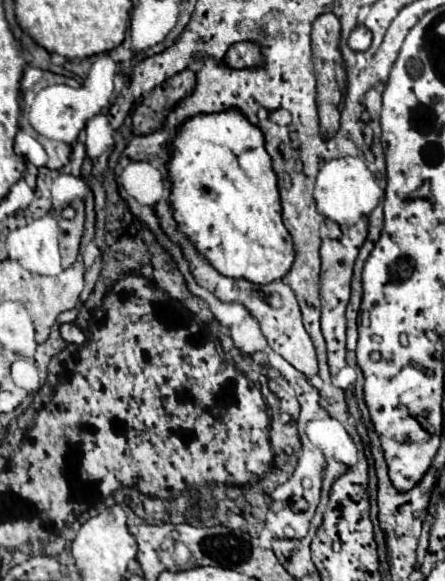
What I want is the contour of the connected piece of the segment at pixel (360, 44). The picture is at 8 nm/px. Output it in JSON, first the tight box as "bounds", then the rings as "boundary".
{"bounds":[348,25,372,51],"boundary":[[[358,25],[358,27],[352,31],[350,39],[348,39],[348,45],[350,45],[350,49],[354,49],[354,51],[366,51],[366,49],[370,47],[370,43],[372,43],[372,33],[370,33],[370,29],[366,29],[364,25]]]}

